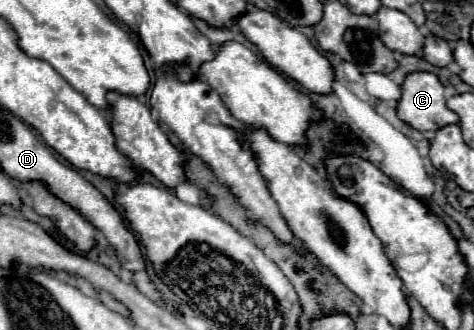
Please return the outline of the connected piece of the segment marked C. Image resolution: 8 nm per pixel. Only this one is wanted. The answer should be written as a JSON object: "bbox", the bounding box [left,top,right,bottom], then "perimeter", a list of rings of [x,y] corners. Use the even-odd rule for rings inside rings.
{"bbox":[398,72,458,132],"perimeter":[[[410,72],[404,78],[402,98],[398,100],[398,118],[420,132],[458,122],[458,114],[446,106],[444,86],[432,72]]]}

